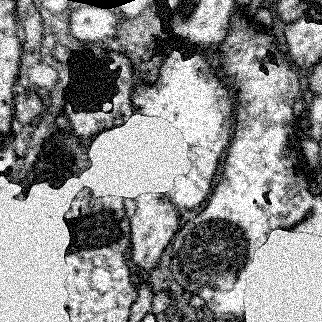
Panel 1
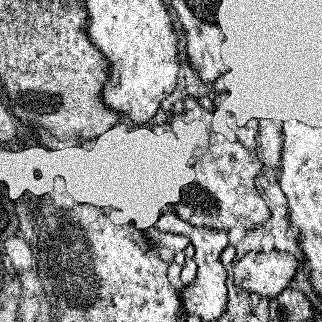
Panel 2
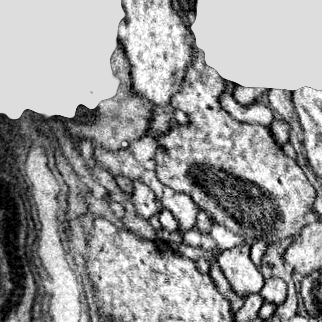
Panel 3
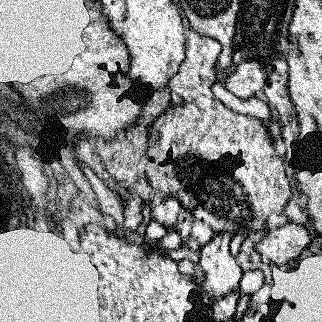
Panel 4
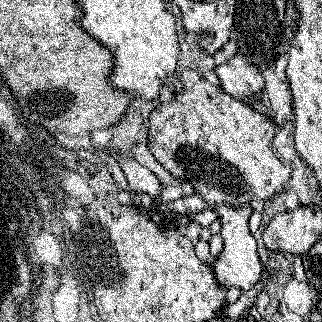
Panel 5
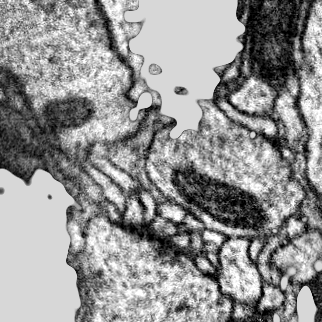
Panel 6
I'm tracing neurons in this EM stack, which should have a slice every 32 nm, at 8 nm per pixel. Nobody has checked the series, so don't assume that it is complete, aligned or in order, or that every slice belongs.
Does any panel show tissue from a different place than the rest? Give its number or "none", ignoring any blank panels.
1

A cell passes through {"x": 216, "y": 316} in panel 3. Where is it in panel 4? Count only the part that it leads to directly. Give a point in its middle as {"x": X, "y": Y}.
{"x": 131, "y": 288}

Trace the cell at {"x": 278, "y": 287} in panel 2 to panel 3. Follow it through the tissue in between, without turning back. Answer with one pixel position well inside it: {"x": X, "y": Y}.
{"x": 314, "y": 247}

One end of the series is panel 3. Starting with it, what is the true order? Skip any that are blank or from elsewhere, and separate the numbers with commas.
3, 4, 6, 5, 2

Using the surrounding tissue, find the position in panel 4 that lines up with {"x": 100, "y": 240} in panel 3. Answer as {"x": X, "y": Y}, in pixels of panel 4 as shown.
{"x": 92, "y": 245}

